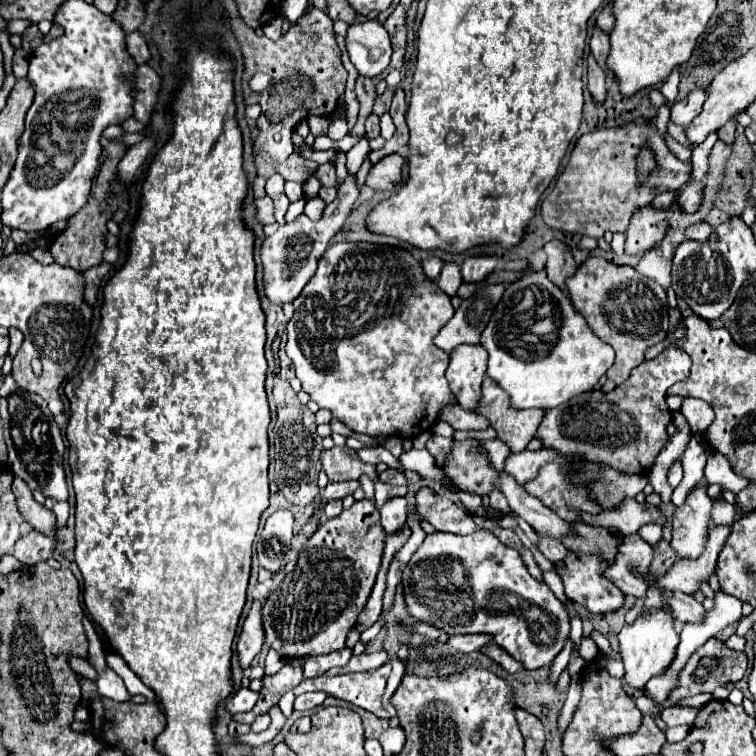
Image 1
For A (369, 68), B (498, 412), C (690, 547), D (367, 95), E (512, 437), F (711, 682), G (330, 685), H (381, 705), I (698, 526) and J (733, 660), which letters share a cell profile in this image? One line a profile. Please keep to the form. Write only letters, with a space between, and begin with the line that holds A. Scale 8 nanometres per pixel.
A
B E
C I
D
F J
G H

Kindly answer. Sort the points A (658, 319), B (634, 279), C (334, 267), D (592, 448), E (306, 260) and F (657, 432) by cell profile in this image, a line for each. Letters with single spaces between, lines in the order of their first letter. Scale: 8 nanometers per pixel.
A B
C
D F
E

